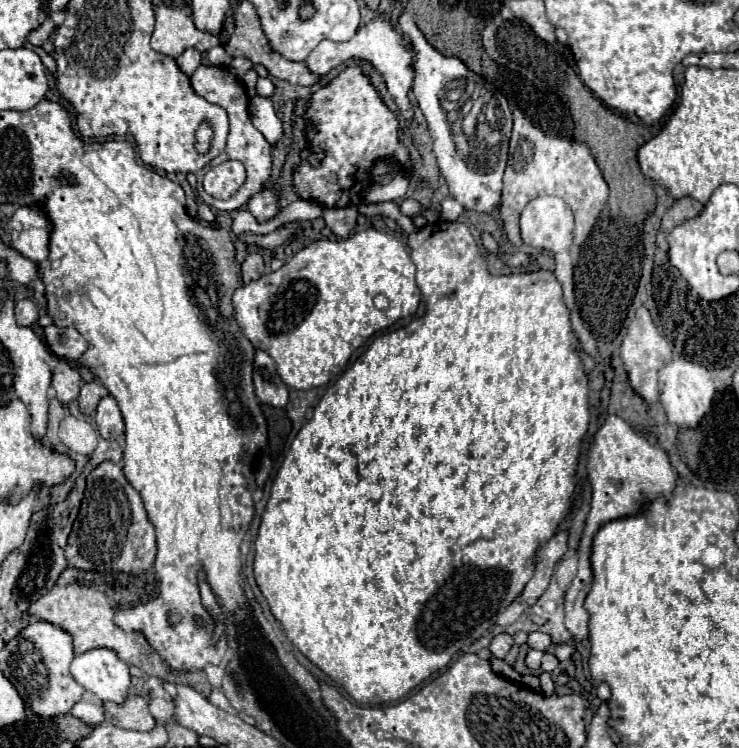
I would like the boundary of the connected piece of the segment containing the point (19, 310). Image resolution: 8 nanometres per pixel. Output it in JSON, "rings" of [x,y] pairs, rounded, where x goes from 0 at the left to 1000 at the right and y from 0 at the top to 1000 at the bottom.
{"rings":[[[30,398],[22,404],[22,428],[27,436],[41,436],[51,428],[51,412],[43,401]]]}

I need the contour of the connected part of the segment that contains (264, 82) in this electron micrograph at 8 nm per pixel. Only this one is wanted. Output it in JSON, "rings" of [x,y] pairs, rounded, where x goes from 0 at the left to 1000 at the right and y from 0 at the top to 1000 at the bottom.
{"rings":[[[350,103],[346,120],[349,120],[352,128],[360,128],[360,131],[365,131],[365,128],[373,126],[373,115],[371,115],[371,110],[365,104]]]}

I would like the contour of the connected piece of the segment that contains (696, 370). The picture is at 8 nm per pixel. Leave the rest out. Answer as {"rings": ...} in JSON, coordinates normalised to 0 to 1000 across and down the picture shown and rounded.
{"rings":[[[915,479],[893,495],[893,537],[901,548],[904,564],[915,567],[917,572],[942,572],[950,556],[961,548],[966,527],[966,511],[961,508],[958,495],[947,487],[939,487],[928,479]]]}

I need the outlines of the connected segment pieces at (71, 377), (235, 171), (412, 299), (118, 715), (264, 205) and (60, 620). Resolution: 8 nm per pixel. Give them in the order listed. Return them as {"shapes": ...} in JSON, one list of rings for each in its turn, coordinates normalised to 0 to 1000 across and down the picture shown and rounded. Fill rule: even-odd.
{"shapes":[[[[73,479],[70,481],[70,516],[76,521],[76,532],[84,540],[92,540],[95,535],[106,532],[111,505],[103,492],[97,492],[87,479]]],[[[306,214],[295,222],[290,222],[276,235],[276,254],[290,265],[309,265],[314,262],[333,241],[333,227],[326,217]]],[[[493,307],[468,321],[422,324],[398,340],[379,361],[357,366],[338,382],[325,382],[314,396],[314,409],[325,447],[336,452],[346,468],[357,468],[371,479],[384,513],[398,521],[419,521],[455,508],[468,495],[474,476],[509,444],[563,420],[568,396],[563,356],[547,324],[535,313]],[[514,398],[522,401],[522,406],[512,406]]],[[[176,930],[168,941],[141,941],[143,949],[143,965],[187,976],[187,979],[203,979],[211,973],[211,960],[200,949],[200,936],[195,930]]],[[[355,254],[355,259],[344,259],[336,270],[336,281],[346,289],[346,294],[360,297],[373,286],[373,259],[368,254]]],[[[89,759],[84,765],[81,775],[73,781],[70,791],[65,791],[65,797],[57,797],[46,807],[41,813],[41,821],[51,824],[54,829],[65,829],[65,832],[87,840],[89,845],[95,845],[103,874],[114,874],[127,866],[149,866],[173,890],[187,890],[200,904],[211,904],[211,906],[219,906],[227,912],[260,917],[265,925],[271,925],[276,933],[281,933],[287,925],[287,917],[284,917],[276,896],[238,898],[238,896],[227,893],[225,885],[214,877],[214,872],[200,861],[200,856],[192,845],[173,848],[154,834],[154,821],[160,816],[181,813],[192,805],[211,799],[214,794],[217,794],[214,775],[206,765],[171,767],[171,765],[116,765],[116,762],[106,762],[106,759]]]]}

